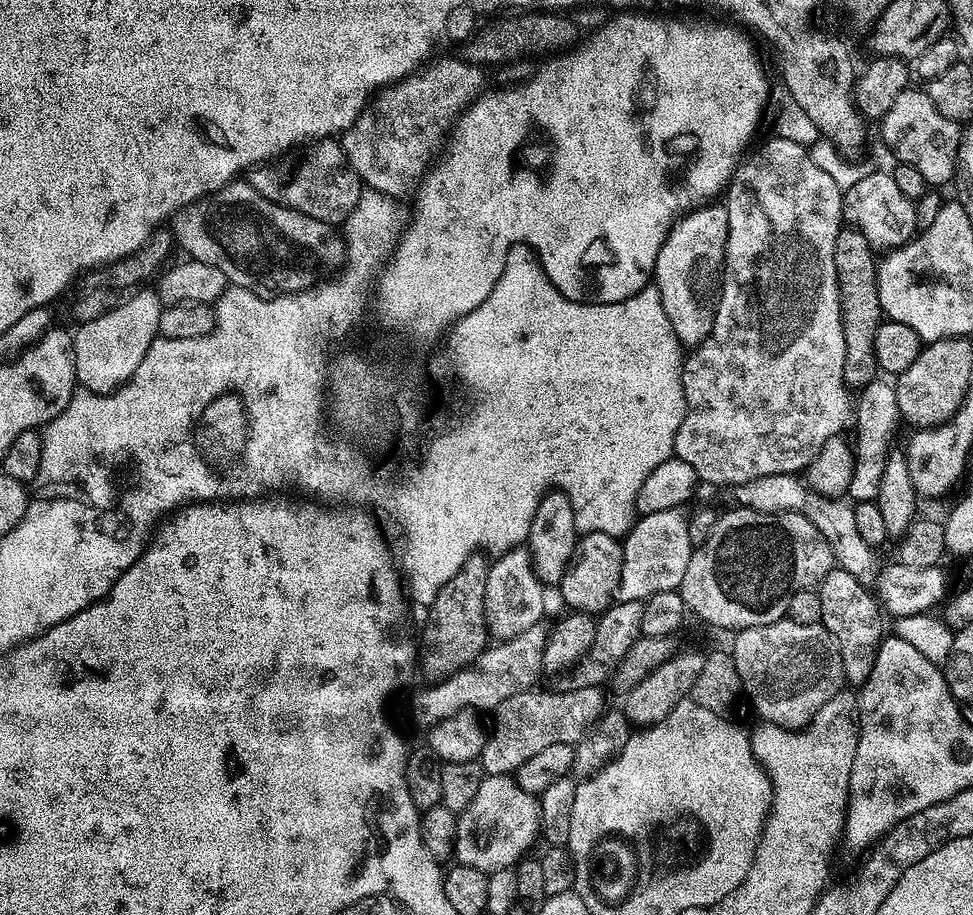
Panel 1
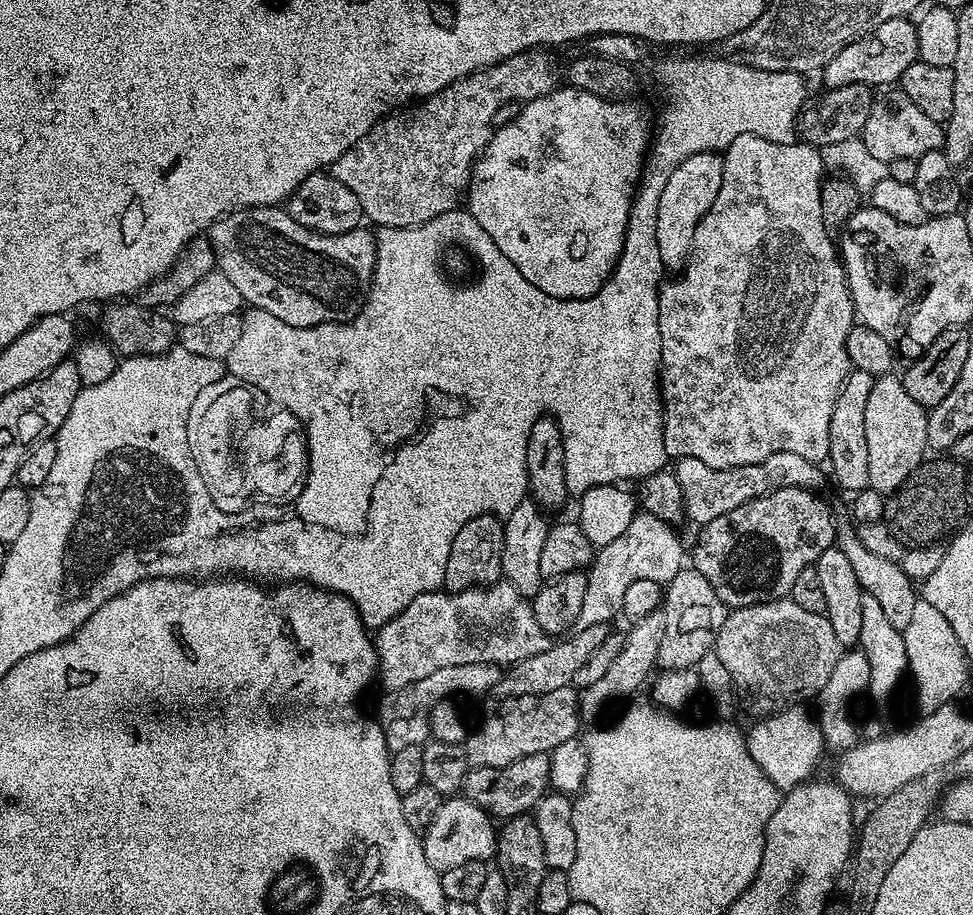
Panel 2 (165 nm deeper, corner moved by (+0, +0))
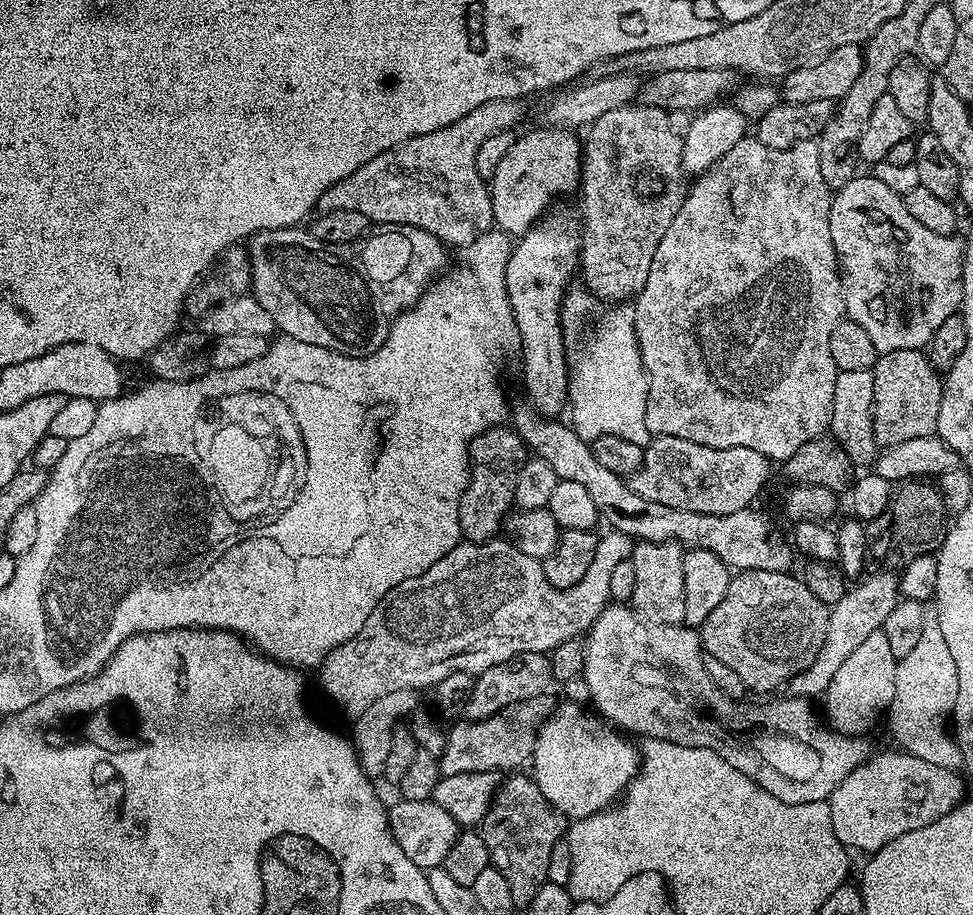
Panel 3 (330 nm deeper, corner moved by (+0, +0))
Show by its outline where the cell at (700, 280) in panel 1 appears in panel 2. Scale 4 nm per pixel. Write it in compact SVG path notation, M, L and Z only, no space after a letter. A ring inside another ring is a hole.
M709 150L686 158L686 162L679 164L674 174L670 174L666 190L662 190L662 198L658 198L658 254L662 254L665 269L680 270L688 263L694 230L698 230L698 222L702 222L706 210L714 206L714 198L718 198L723 169L723 155Z

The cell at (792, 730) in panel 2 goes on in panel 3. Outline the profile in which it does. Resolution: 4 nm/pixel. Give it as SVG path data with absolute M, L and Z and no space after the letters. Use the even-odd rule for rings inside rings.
M609 603L586 633L582 673L591 707L609 725L625 733L633 732L628 734L636 738L709 748L714 754L726 758L734 770L742 770L742 774L762 786L762 790L791 804L827 800L838 782L868 759L870 749L867 739L845 736L842 732L833 732L823 723L820 725L808 705L811 703L803 696L789 695L788 700L772 700L769 704L748 704L724 696L722 690L714 686L710 674L706 674L705 653L695 627L649 624L639 619L627 603L616 603Z

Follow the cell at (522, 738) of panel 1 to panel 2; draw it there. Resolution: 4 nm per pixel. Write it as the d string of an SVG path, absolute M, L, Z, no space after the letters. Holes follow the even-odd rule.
M569 686L562 690L550 690L550 694L537 696L509 696L499 701L500 705L468 733L462 747L468 755L472 768L510 766L518 758L530 754L551 753L562 742L577 739L582 713L578 703L578 692Z

